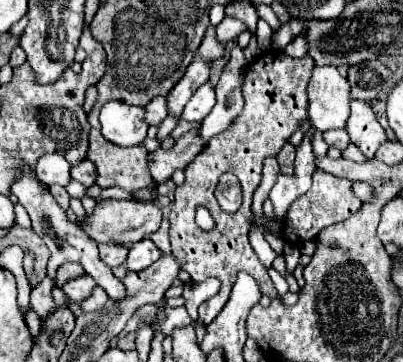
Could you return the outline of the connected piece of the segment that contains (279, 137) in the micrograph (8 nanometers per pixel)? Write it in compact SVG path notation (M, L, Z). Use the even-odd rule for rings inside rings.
M270 50L270 52L264 52L260 54L248 68L246 72L246 78L242 82L242 98L244 98L244 108L240 112L240 116L216 138L212 138L208 142L208 146L194 158L192 164L188 164L186 168L186 180L184 184L180 184L176 188L176 200L174 200L174 206L172 206L172 212L170 212L170 242L172 242L172 252L176 256L180 256L180 260L184 260L184 270L192 276L192 278L218 278L222 282L222 288L216 296L212 296L210 300L206 300L200 308L198 308L198 314L200 314L200 320L204 324L210 324L218 314L220 310L224 308L224 304L228 302L228 296L230 296L230 290L232 290L232 284L236 282L236 274L240 270L246 270L246 272L252 272L256 276L256 280L260 280L260 288L262 288L262 294L270 296L270 298L276 298L276 288L272 284L272 280L268 275L268 271L265 266L260 262L256 253L250 246L248 230L252 226L252 220L254 220L254 214L252 214L252 194L254 194L256 188L258 188L258 182L260 182L260 170L262 170L262 162L264 158L268 156L276 156L290 138L290 133L293 133L298 126L302 126L306 120L308 120L308 98L306 98L306 84L308 84L308 76L312 74L312 68L314 68L314 60L310 56L304 56L304 58L292 58L280 50ZM224 172L232 172L240 178L240 184L242 184L242 196L244 196L244 202L242 206L234 212L234 214L228 214L220 208L220 204L216 202L216 196L214 196L214 190L216 190L216 182L218 178L224 174ZM196 206L206 206L210 210L210 214L214 216L216 220L216 226L214 230L210 232L204 232L196 226L194 222L194 210Z

